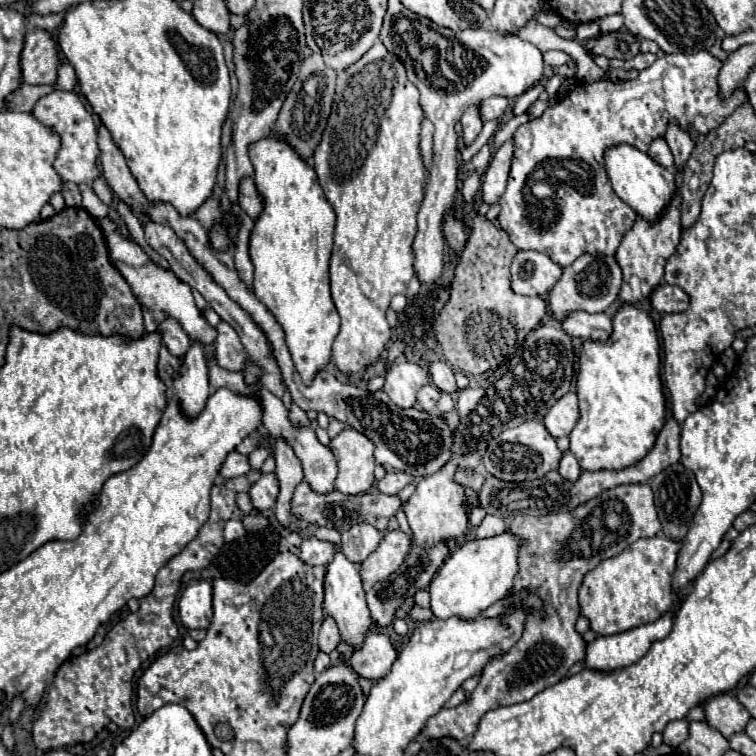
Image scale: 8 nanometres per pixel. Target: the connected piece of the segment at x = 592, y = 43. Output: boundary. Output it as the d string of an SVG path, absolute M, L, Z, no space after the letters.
M626 30L604 34L600 40L592 38L586 42L586 48L590 54L604 54L606 58L620 58L620 60L630 60L640 52L638 38Z

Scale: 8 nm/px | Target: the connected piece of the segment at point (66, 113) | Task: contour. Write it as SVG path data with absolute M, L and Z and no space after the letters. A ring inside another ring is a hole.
M56 90L56 92L48 94L48 96L42 96L36 102L36 106L32 110L32 116L38 122L42 122L46 128L50 128L52 132L56 132L60 136L60 150L58 150L58 156L54 160L54 168L60 174L60 178L78 184L78 188L82 192L82 206L94 218L104 218L108 214L108 206L102 204L100 198L92 190L94 180L102 174L100 168L98 168L98 154L100 154L98 142L96 142L98 130L96 130L92 114L84 108L84 104L78 100L78 96L74 92Z

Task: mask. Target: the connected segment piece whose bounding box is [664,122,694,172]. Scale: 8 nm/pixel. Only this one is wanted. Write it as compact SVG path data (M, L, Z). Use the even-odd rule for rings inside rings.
M672 122L672 124L666 128L664 138L666 138L666 142L668 142L668 146L670 146L672 154L674 154L676 170L682 172L682 170L684 170L684 164L686 164L686 160L688 160L688 156L690 156L690 152L694 150L694 142L692 142L690 134L684 132L678 124Z

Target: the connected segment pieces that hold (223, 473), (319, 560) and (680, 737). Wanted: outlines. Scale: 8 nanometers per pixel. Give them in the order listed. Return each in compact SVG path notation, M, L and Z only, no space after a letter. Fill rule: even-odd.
M236 450L228 454L228 458L224 460L222 468L220 468L220 478L226 480L226 478L236 478L236 476L244 476L248 474L250 470L250 462L248 462L248 456L244 454L238 454Z
M310 536L300 544L300 560L308 566L326 566L332 562L336 550L338 546L330 542L318 542L316 536Z
M674 720L674 722L668 722L664 732L664 744L668 746L680 746L686 738L688 738L688 720Z

